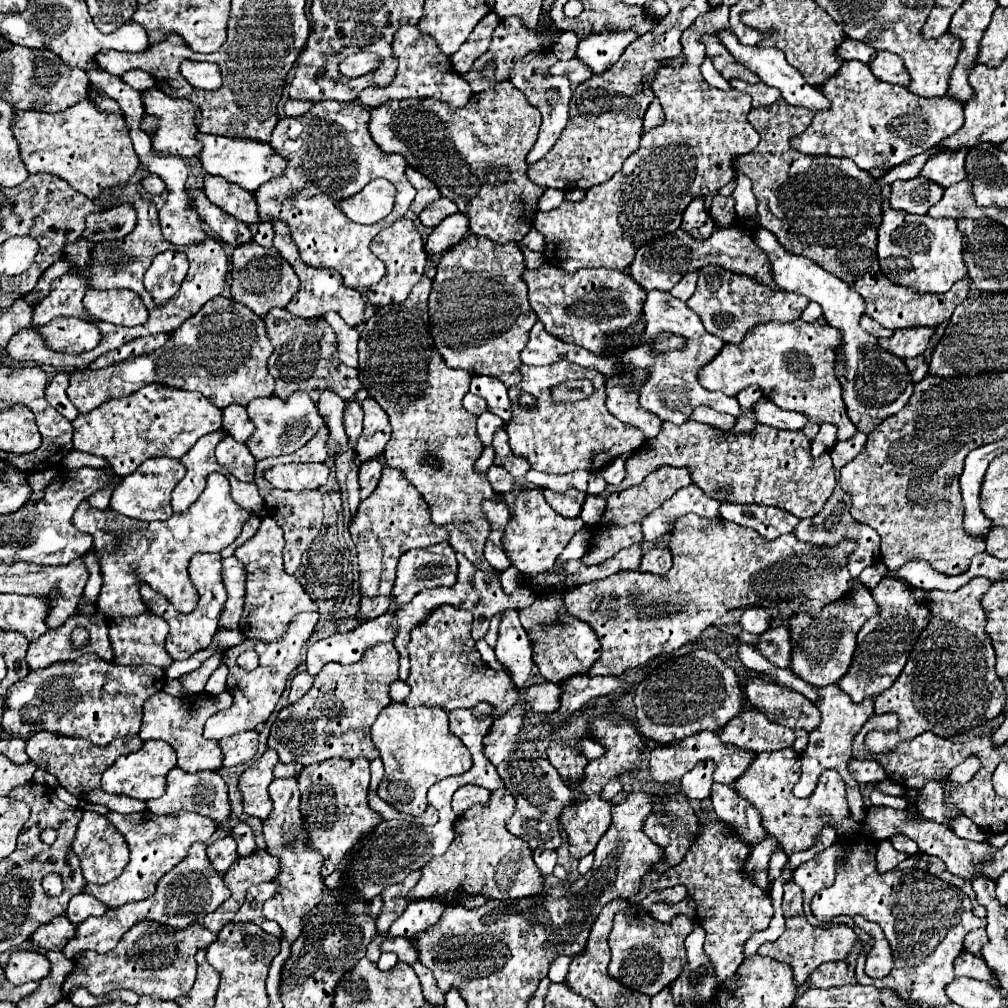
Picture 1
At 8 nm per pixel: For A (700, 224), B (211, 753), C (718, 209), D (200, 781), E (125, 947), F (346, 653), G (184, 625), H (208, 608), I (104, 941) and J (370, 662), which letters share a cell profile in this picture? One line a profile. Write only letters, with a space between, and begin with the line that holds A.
A
B
C
D
E
F
G H
I
J

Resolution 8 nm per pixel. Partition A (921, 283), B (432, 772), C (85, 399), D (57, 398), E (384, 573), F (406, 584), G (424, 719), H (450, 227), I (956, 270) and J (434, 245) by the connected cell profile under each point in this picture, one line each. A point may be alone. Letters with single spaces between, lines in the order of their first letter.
A I
B G
C
D
E
F
H J

